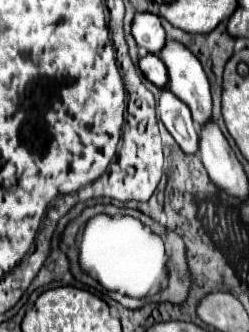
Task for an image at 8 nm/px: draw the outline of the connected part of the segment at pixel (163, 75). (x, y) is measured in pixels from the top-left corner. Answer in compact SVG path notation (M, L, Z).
M149 54L139 60L139 68L145 74L149 82L153 82L157 88L167 88L169 74L165 72L165 64L161 64L161 58L155 54Z

